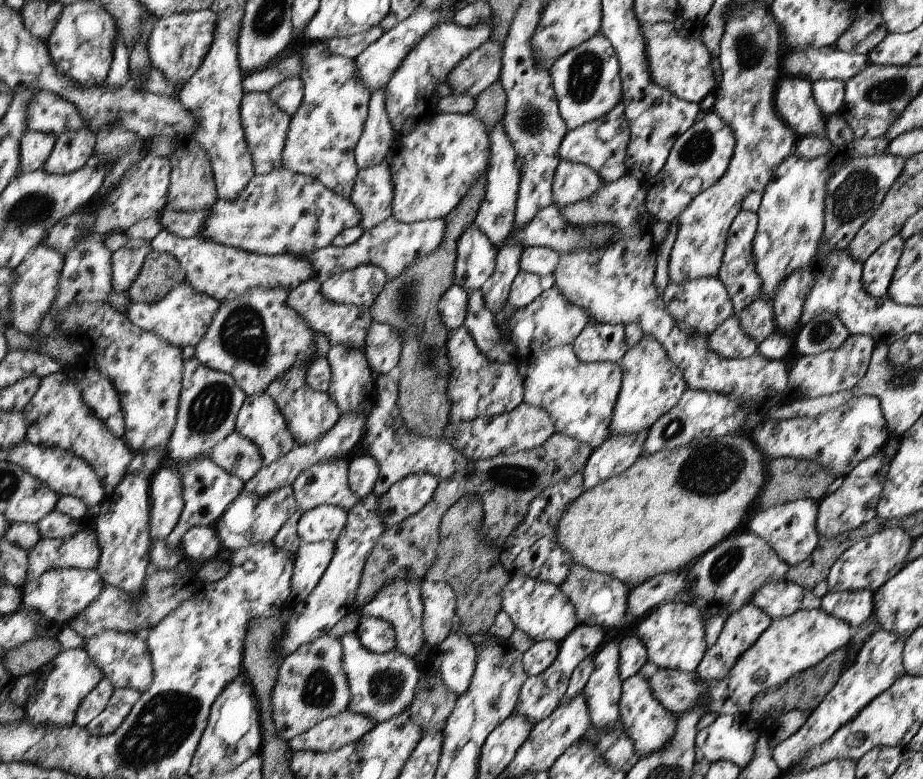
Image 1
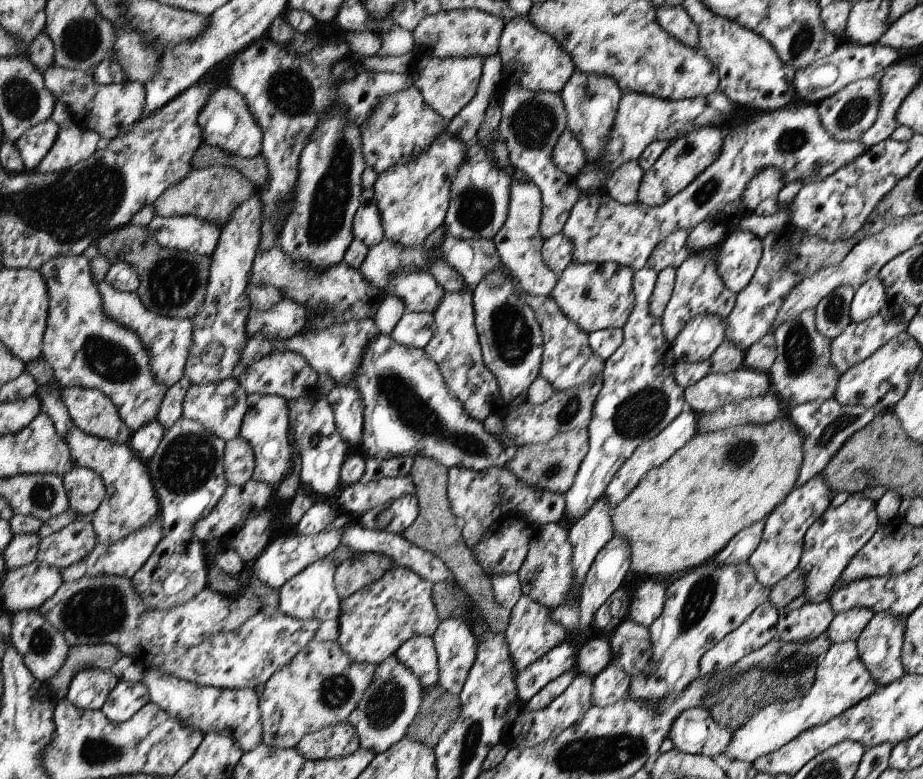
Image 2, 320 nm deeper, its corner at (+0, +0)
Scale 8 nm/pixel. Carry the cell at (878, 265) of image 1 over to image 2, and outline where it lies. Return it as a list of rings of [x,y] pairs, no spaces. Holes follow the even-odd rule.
[[[878,276],[870,278],[860,286],[853,297],[850,318],[853,322],[864,322],[886,310],[886,286]]]

